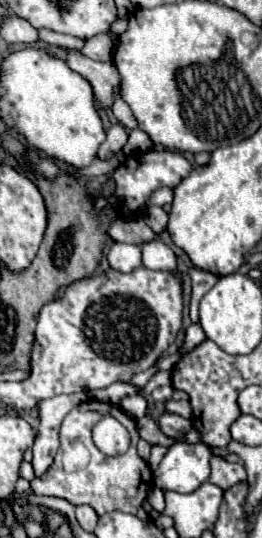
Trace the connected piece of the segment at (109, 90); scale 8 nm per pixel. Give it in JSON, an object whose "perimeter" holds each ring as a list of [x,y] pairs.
{"perimeter":[[[68,50],[66,64],[82,74],[94,88],[94,98],[98,104],[110,108],[114,102],[114,94],[120,90],[120,74],[116,72],[114,64],[108,62],[96,62],[92,58],[86,58],[78,50]]]}

